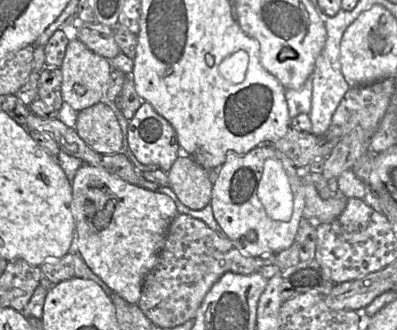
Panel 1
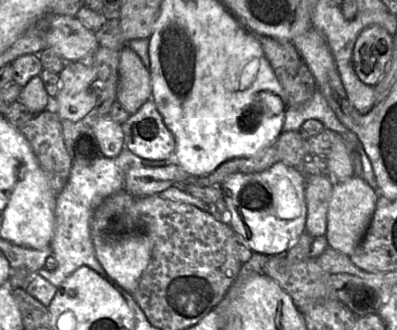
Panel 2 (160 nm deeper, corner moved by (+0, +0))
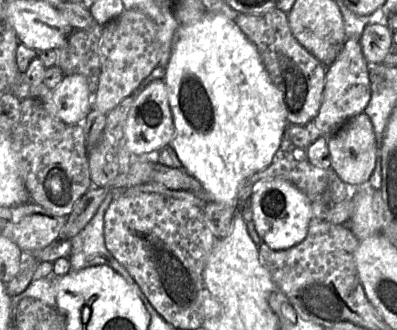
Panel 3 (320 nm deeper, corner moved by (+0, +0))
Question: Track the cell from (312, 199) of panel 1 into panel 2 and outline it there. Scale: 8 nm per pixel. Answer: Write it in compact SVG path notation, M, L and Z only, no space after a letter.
M360 177L334 182L327 212L326 238L329 247L347 256L353 254L371 223L378 196L379 193Z

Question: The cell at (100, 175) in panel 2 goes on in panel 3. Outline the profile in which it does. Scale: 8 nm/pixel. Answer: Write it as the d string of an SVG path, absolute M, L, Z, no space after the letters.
M113 188L107 192L106 197L97 212L88 224L70 239L71 252L68 256L72 272L94 265L108 265L118 272L131 286L133 291L145 295L128 271L113 257L105 246L104 214L114 198Z

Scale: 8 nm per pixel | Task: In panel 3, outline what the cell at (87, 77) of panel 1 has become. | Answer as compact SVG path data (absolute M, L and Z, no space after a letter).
M81 74L64 75L60 84L51 92L50 107L64 123L81 124L92 109L92 93L86 77Z

